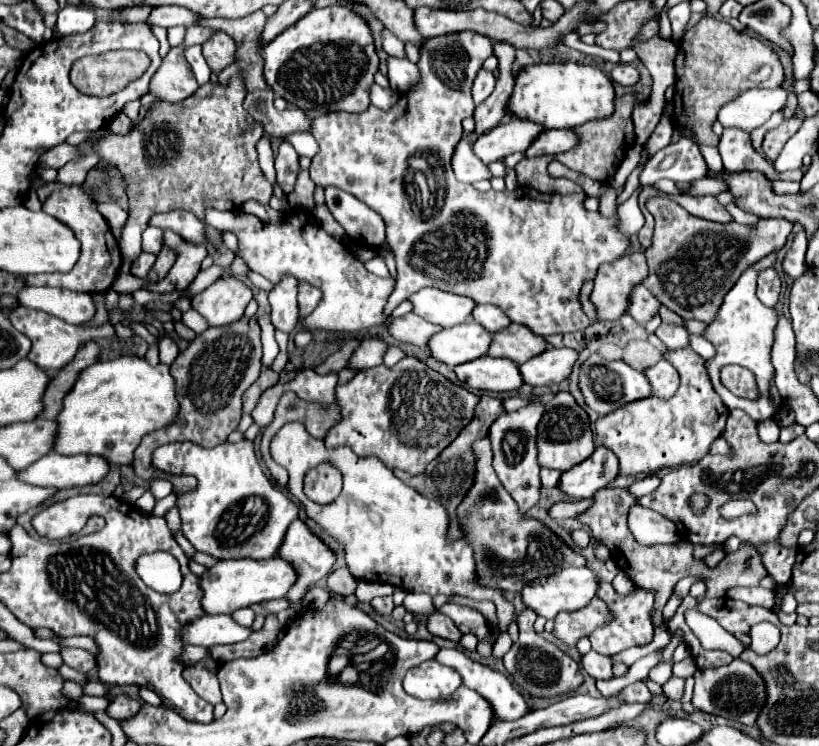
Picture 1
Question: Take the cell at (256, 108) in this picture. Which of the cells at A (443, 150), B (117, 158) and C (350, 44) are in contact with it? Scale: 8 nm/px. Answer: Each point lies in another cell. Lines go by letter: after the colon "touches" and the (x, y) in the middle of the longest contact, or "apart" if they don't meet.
A: touches (311, 124)
B: touches (252, 116)
C: touches (300, 108)

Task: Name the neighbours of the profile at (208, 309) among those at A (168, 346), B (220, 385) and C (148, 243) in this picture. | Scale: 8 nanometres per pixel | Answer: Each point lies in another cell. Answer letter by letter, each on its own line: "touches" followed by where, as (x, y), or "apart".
A: apart
B: touches (228, 324)
C: apart

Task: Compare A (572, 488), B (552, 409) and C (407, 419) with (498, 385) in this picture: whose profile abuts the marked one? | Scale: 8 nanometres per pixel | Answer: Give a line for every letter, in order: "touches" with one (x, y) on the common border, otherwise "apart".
A: apart
B: apart
C: touches (468, 388)

